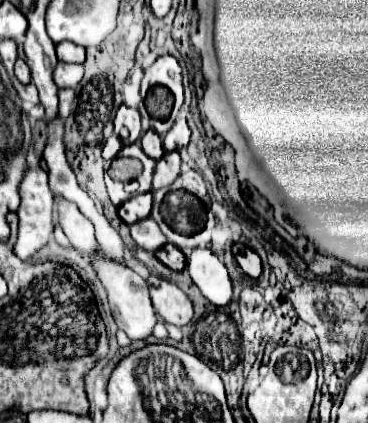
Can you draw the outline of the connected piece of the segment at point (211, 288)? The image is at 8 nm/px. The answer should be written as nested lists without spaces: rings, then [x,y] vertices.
[[[195,248],[187,258],[187,270],[201,294],[215,306],[227,306],[233,300],[233,284],[225,264],[209,248]]]

